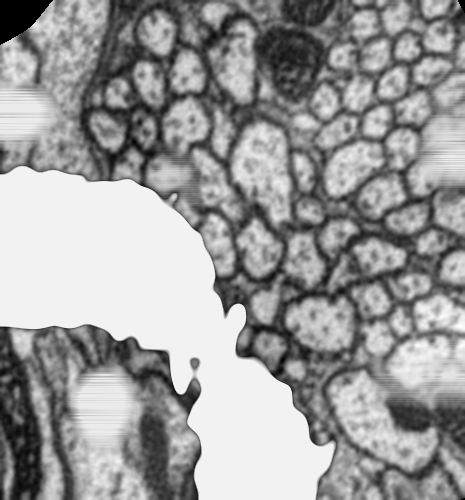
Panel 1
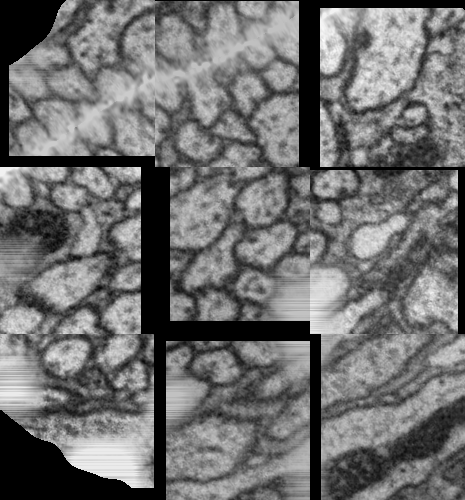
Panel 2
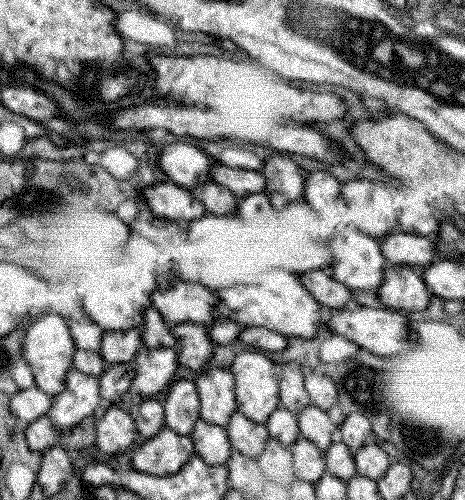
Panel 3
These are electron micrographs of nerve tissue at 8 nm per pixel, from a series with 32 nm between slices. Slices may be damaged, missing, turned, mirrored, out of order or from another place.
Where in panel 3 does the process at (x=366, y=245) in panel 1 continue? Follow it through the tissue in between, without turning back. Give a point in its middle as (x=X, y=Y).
(x=155, y=370)

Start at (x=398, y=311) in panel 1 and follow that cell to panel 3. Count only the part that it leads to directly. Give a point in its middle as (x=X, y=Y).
(x=92, y=365)

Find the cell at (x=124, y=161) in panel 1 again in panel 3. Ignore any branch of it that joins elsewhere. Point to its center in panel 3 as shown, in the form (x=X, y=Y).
(x=324, y=193)

